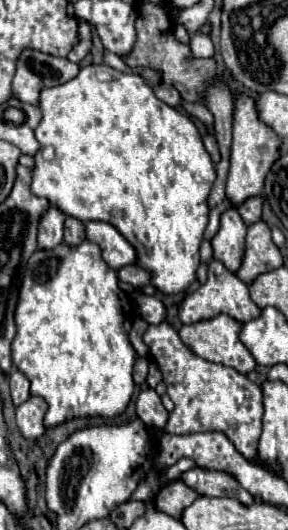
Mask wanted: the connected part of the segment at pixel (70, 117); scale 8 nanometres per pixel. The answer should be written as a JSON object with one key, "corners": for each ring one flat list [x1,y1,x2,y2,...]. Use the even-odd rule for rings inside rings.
{"corners":[[85,66,77,78,73,78,73,82,67,82,65,86,55,86,55,88,45,88,41,92,41,100,39,100,39,108,43,112,43,118,35,130,35,138,41,144,41,150,35,156,35,170,33,170,33,184,31,190,37,196,43,196,49,200,51,206,55,206,57,210,61,210,67,216,73,216,77,220,101,220,101,222,109,222,111,226,115,226,125,240,135,248,137,252,137,260,135,266,149,270,151,272,151,284,163,292,163,294,179,294,185,292,189,288,191,282,195,282,197,278,197,268,199,268,199,246,203,240,203,232,207,226,207,216,209,216,209,206,207,206,207,196,211,192,213,180,215,180,215,166,211,162,211,156,207,154,201,136,195,128,195,124,191,122,189,116,181,114,179,110,167,106,165,102,157,100,151,86,145,84,145,80,141,76,135,74,123,74,117,72,113,68,105,68,101,66],[45,150,51,150,51,158,45,158]]}

